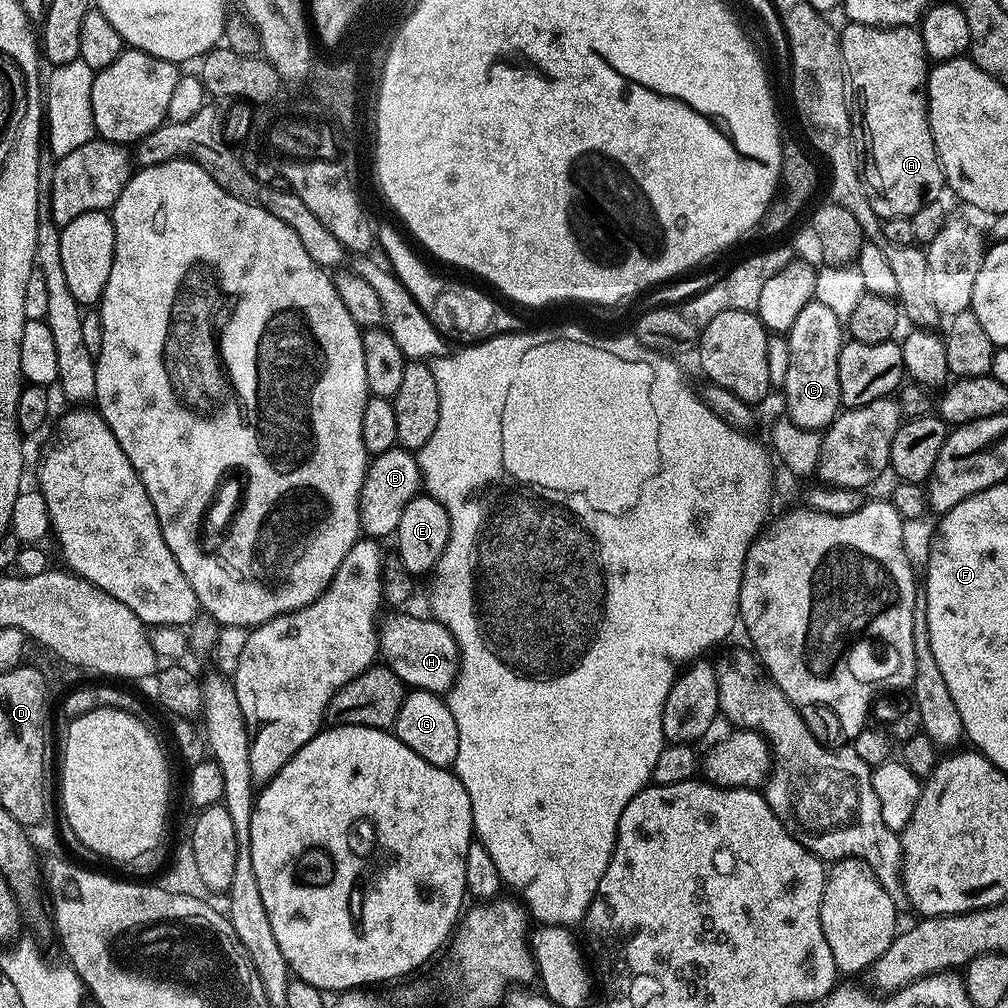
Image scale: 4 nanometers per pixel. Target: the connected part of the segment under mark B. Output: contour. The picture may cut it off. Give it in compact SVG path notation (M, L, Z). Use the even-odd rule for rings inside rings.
M399 446L371 457L368 473L364 476L360 495L360 520L363 531L372 538L391 537L398 526L398 518L415 496L421 495L422 475L420 463L407 448Z

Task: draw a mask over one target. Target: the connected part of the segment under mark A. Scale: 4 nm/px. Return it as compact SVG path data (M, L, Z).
M845 23L845 28L839 29L840 45L842 46L842 58L844 59L844 70L848 78L848 82L853 93L860 95L860 116L858 112L858 124L864 127L864 160L862 156L862 175L864 184L866 185L866 194L870 198L870 206L874 206L874 214L880 216L881 221L890 218L898 218L899 216L912 217L918 210L922 210L922 206L926 206L934 198L938 198L938 194L945 191L946 181L944 172L940 169L940 159L936 153L934 146L934 138L930 134L930 122L928 121L928 69L930 61L928 55L924 52L924 43L920 37L919 31L912 26L893 26L890 28L875 28L874 26L866 26L865 24Z

